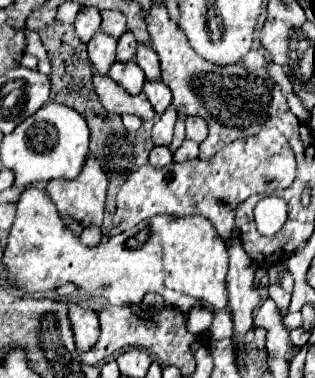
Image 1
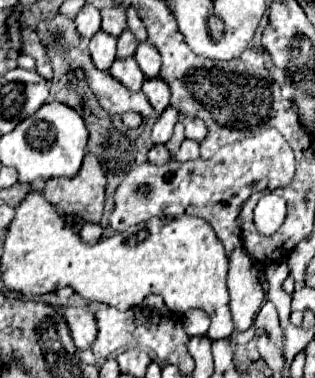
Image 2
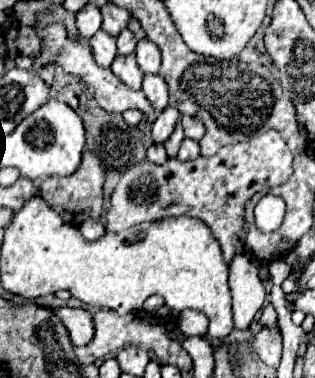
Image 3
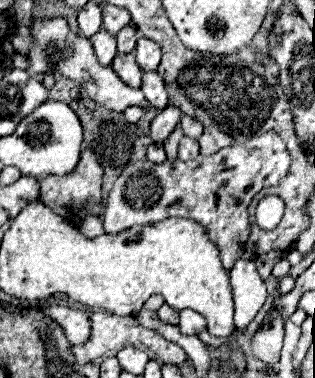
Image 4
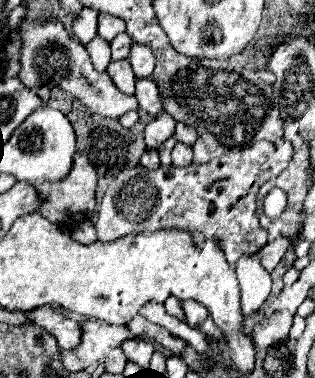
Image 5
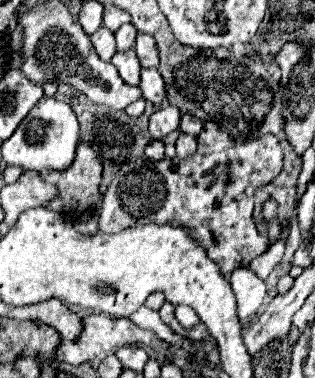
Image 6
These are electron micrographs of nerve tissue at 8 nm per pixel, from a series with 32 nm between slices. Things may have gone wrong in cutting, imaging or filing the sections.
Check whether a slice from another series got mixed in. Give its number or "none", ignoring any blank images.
none

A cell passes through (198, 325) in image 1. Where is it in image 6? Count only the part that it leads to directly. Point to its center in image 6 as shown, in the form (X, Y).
(185, 315)

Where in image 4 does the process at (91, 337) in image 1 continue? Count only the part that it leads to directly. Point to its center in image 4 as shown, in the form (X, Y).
(76, 324)

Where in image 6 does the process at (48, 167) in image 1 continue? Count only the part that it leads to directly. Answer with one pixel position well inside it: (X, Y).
(47, 139)

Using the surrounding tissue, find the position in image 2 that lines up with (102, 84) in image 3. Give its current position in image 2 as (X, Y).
(102, 84)

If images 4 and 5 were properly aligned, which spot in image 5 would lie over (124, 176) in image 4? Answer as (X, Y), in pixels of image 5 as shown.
(119, 184)

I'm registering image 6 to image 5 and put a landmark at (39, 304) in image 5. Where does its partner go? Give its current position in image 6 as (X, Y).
(44, 296)

